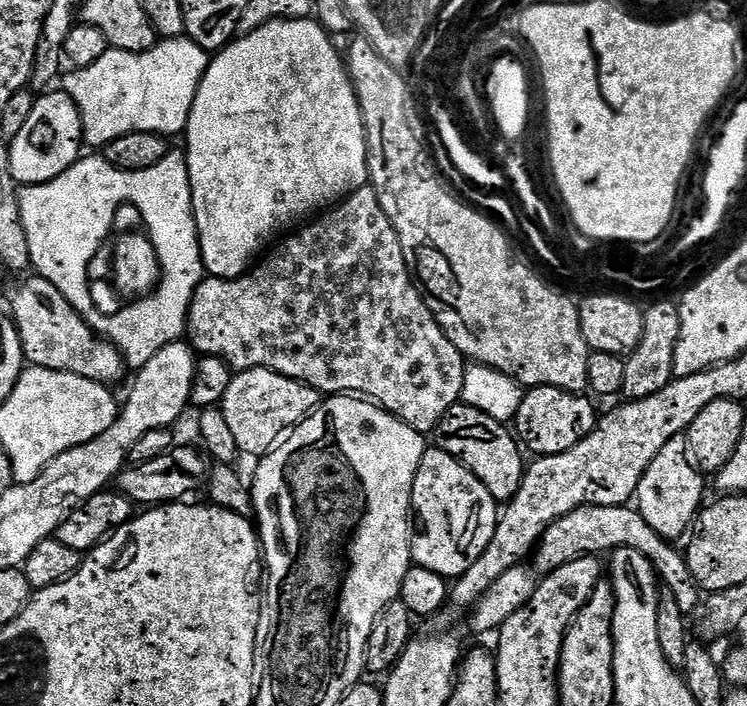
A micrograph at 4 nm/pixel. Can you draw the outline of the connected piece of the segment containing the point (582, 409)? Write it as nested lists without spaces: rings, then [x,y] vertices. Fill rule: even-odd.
[[[542,386],[525,391],[514,421],[514,430],[523,447],[537,457],[556,456],[572,449],[596,428],[596,412],[589,397],[570,393],[558,387]]]

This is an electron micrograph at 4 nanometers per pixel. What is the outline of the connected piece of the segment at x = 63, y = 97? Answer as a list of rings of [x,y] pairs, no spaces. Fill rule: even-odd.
[[[48,90],[37,99],[26,126],[10,142],[10,170],[17,185],[41,184],[58,178],[70,165],[81,159],[84,127],[78,106],[63,90]]]

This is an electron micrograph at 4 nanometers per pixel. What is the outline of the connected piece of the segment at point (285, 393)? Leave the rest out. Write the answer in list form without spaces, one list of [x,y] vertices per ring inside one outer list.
[[[246,368],[237,371],[218,407],[226,414],[226,423],[245,457],[259,458],[268,455],[287,433],[322,403],[322,393],[309,384],[286,378],[269,368]]]

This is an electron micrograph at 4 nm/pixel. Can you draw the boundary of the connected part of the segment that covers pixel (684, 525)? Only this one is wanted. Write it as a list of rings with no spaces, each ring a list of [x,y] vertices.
[[[675,436],[658,450],[658,458],[650,462],[646,474],[638,482],[638,490],[634,497],[638,511],[650,526],[654,526],[657,534],[666,541],[679,541],[684,531],[693,527],[704,500],[705,477],[694,466],[690,466],[690,458],[686,458],[686,438]]]

